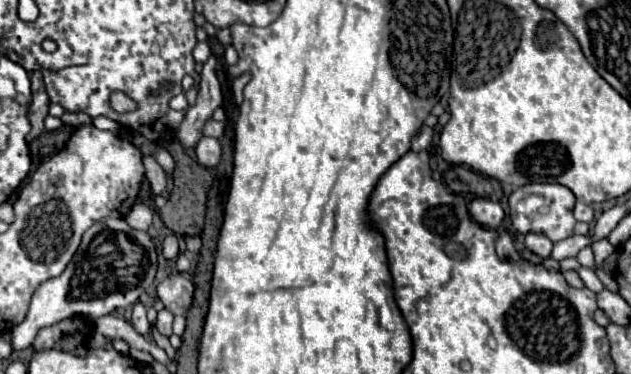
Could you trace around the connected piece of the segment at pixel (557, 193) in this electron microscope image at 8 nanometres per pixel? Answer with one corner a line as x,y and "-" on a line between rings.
533,183
519,187
509,197
509,215
513,221
513,227
519,233
543,233
551,241
561,241
573,235
575,217
573,217
573,205
575,195
563,187
563,185
551,185
551,183

